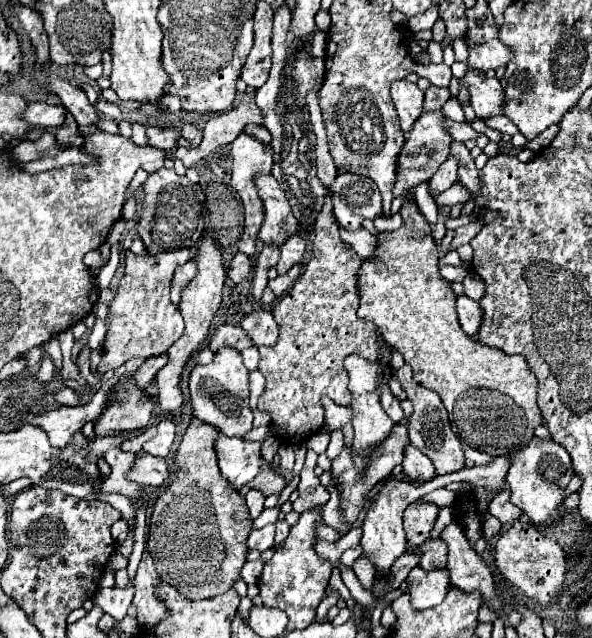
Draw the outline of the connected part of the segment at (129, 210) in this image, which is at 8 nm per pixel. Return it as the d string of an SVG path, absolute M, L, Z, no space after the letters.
M137 191L123 206L122 218L124 220L129 221L134 217L138 204L137 200L139 199L139 197L140 193L139 191Z

